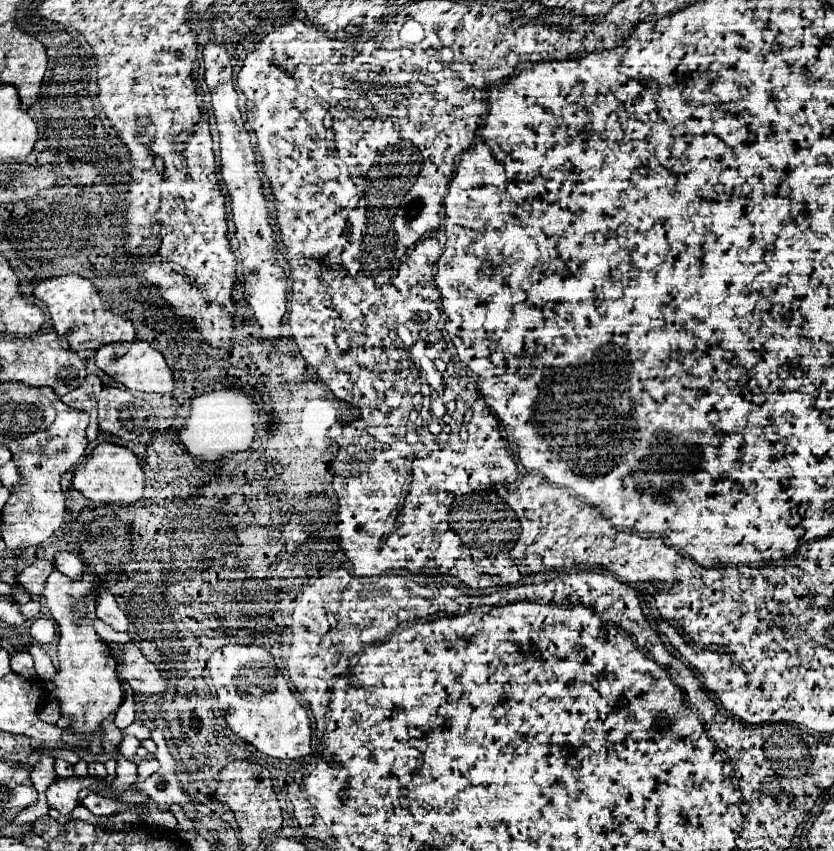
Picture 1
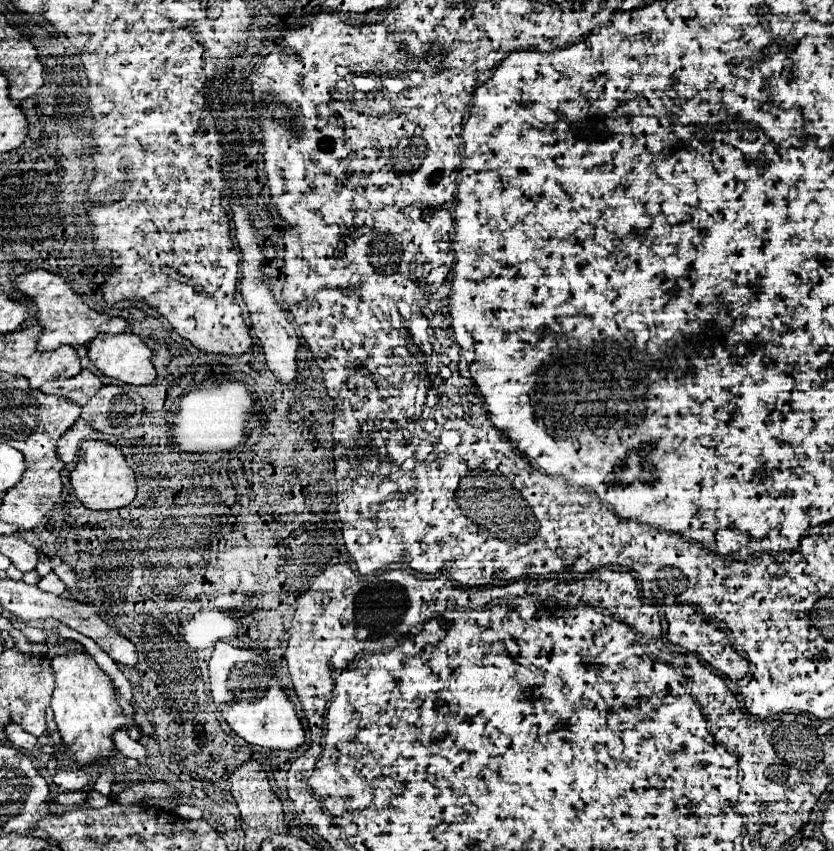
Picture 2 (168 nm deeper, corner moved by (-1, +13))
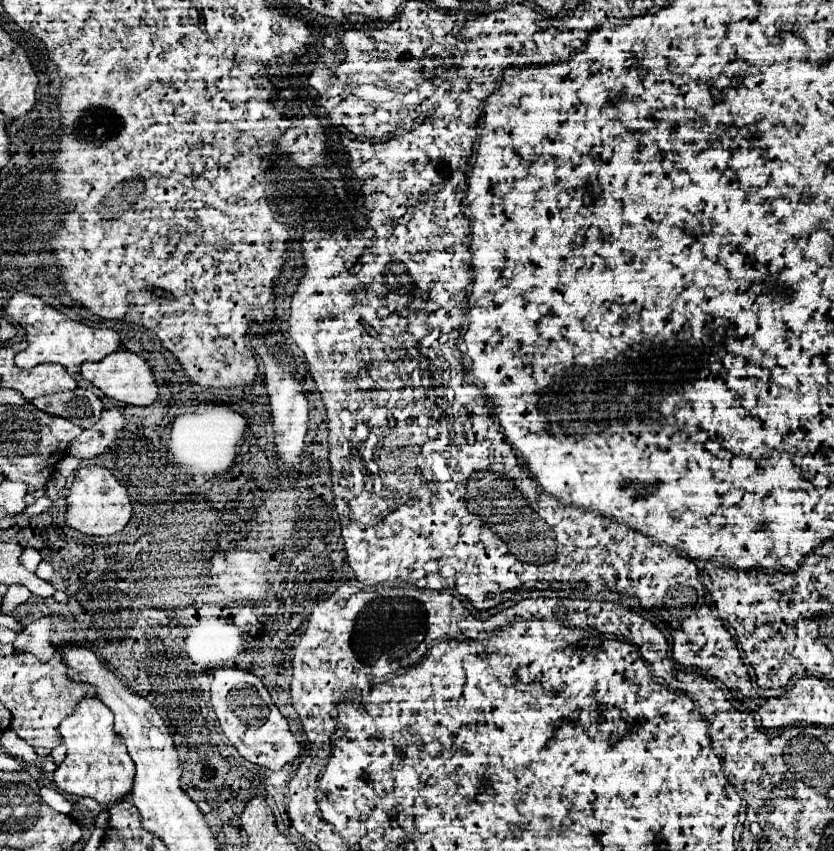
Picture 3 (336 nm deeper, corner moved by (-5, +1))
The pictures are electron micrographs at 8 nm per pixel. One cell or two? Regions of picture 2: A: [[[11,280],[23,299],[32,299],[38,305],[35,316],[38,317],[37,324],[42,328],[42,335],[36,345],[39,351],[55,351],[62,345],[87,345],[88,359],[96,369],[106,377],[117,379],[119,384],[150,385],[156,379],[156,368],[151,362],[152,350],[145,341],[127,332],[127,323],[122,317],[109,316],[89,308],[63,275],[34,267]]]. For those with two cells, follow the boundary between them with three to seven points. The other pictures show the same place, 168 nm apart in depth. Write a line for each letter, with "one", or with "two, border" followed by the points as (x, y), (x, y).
A: two, border (126, 332), (100, 332), (86, 344)

